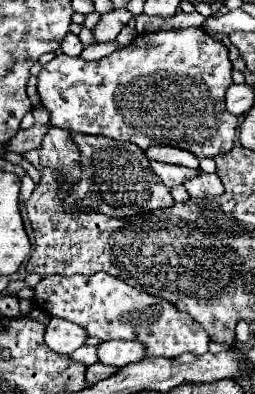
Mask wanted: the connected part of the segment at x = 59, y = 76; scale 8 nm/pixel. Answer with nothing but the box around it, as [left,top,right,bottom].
[39,27,237,157]

